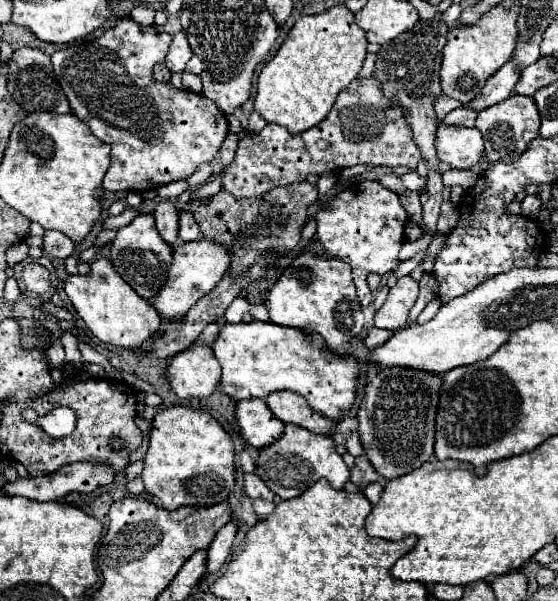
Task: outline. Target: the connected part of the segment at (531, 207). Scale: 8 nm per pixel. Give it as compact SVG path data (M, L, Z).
M526 196L524 198L524 204L522 204L522 210L526 216L536 216L542 208L542 200L538 196Z

